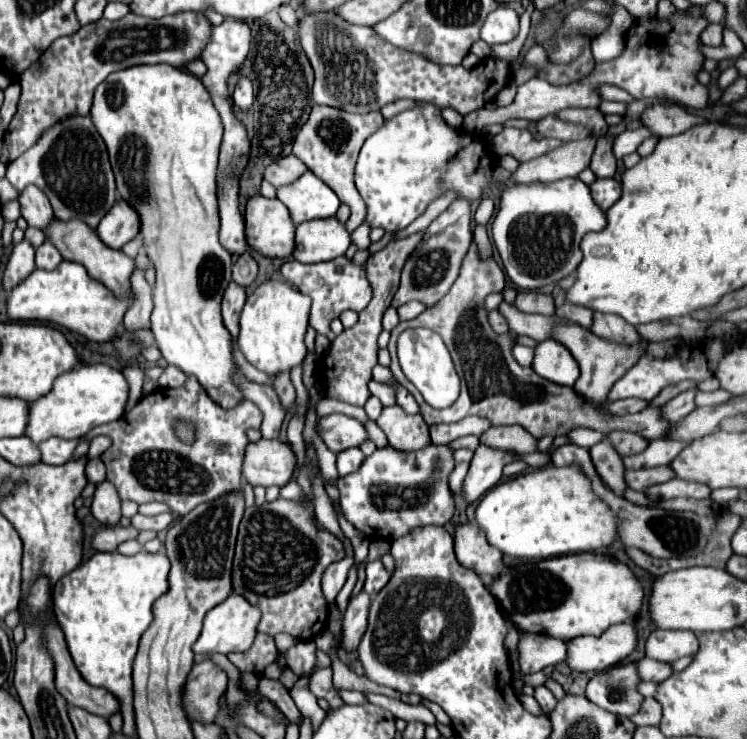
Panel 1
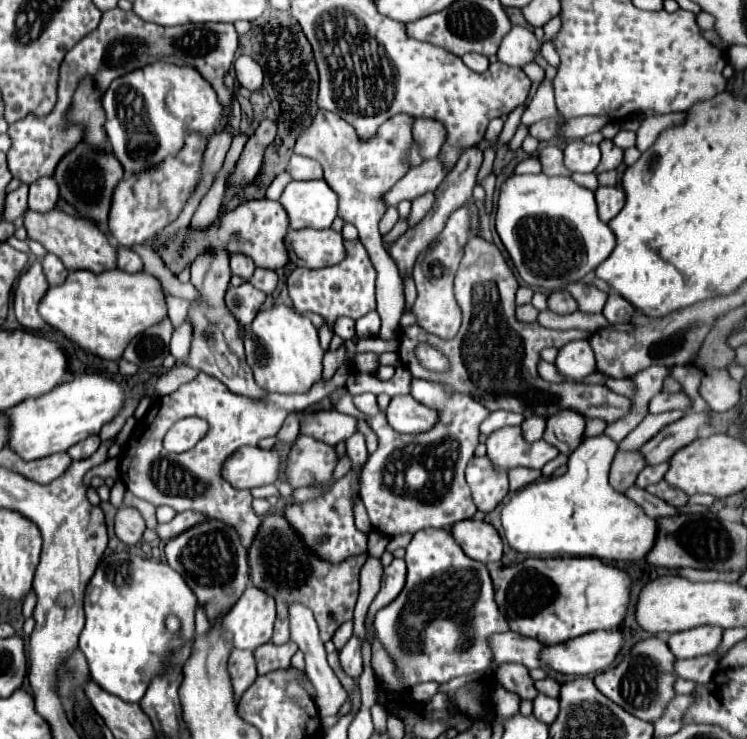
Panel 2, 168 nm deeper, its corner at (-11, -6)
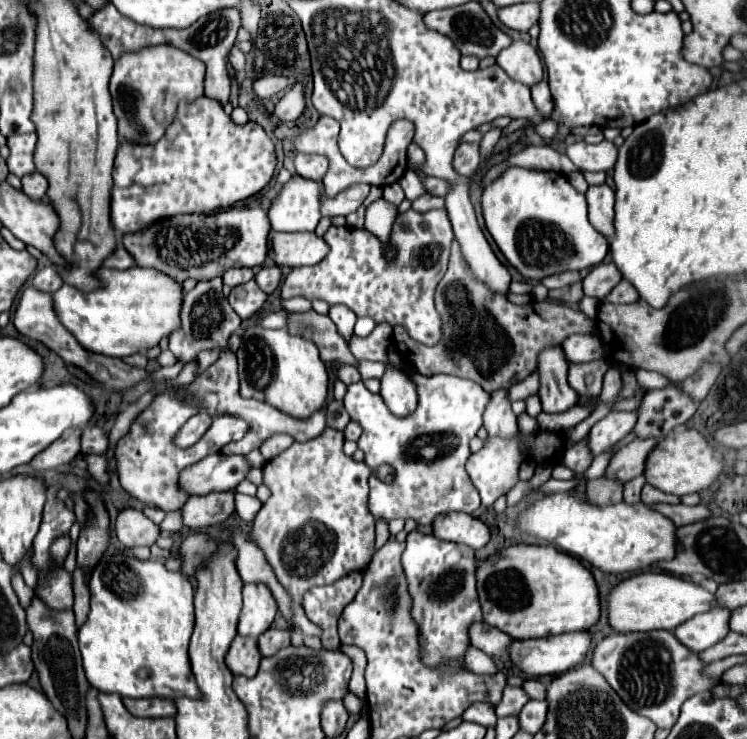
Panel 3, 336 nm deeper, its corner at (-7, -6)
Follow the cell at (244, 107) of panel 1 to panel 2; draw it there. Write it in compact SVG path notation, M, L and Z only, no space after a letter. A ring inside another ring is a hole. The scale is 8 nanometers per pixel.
M239 56L235 60L235 74L241 86L257 92L261 90L261 82L263 82L263 70L261 66L251 58L251 56Z

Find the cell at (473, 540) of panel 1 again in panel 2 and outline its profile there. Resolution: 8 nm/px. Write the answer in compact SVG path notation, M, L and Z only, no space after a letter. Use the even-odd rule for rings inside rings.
M463 520L451 526L451 536L463 548L463 552L479 562L501 560L503 556L503 542L499 532L483 522L483 520Z

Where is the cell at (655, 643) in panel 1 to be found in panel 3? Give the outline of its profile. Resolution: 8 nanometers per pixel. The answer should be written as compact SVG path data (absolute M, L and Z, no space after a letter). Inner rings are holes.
M715 608L715 610L703 612L691 618L691 622L677 626L675 636L685 648L693 652L703 652L727 636L729 614L731 612L727 608Z

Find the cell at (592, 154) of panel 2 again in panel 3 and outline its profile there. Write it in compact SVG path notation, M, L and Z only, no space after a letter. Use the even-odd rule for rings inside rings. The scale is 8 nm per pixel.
M583 140L573 142L567 146L569 160L579 166L581 170L599 172L599 170L611 170L617 160L617 148L613 142L599 142L599 144L587 144Z

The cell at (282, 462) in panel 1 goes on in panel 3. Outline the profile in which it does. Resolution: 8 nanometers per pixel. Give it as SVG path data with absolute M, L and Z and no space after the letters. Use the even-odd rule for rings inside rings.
M211 454L183 470L183 486L191 490L191 496L201 496L209 492L235 490L239 482L247 478L251 464L245 456Z

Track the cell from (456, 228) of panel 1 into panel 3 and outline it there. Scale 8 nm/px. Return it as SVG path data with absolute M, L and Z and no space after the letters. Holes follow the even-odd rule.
M445 208L425 214L415 210L399 214L387 243L379 242L367 230L349 226L331 226L323 238L331 248L327 258L315 266L293 268L283 282L283 300L303 296L311 302L325 300L329 306L345 304L357 316L371 316L377 324L391 322L391 326L405 326L409 336L421 344L435 346L441 340L443 324L435 310L435 288L447 272L449 250L455 238ZM387 246L396 249L394 261L385 260Z

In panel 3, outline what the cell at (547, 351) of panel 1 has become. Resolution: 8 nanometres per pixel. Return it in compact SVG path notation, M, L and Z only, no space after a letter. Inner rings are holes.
M573 334L563 340L561 344L565 358L569 364L585 364L603 358L603 348L597 336L585 336L585 334Z

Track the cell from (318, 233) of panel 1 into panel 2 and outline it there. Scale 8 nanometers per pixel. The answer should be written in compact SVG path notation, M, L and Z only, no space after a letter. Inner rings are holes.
M289 230L285 236L291 262L303 268L325 268L345 258L341 232L327 230Z

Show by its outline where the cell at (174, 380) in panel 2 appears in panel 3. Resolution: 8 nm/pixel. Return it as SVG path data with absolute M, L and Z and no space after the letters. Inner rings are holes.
M211 350L211 354L207 354L207 352L199 354L199 358L197 358L197 376L199 376L203 370L207 370L217 358L219 358L219 356L215 356L215 350Z

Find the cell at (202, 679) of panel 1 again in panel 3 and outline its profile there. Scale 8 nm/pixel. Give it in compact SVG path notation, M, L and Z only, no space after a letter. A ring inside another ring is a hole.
M235 638L231 644L231 650L227 652L227 668L235 676L247 676L253 678L257 674L261 662L261 654L257 648L257 640L253 638Z

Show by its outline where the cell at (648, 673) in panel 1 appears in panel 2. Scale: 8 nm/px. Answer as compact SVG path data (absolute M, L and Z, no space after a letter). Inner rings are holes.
M717 652L707 654L707 656L699 656L699 658L691 658L691 660L677 660L675 662L675 674L679 678L707 684L717 670L717 662L719 662Z

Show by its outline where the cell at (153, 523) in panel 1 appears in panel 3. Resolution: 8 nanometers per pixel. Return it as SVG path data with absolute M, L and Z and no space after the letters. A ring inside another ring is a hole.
M211 492L205 496L191 496L181 508L183 526L199 530L219 524L233 514L233 492Z

